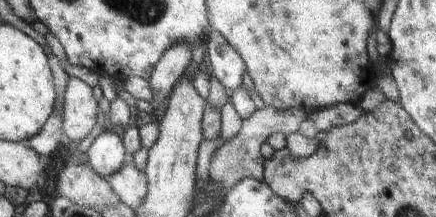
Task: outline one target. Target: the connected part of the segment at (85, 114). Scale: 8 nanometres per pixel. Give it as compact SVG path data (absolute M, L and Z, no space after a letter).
M72 78L66 89L64 105L66 134L77 143L85 141L99 123L101 107L93 86L79 78Z

